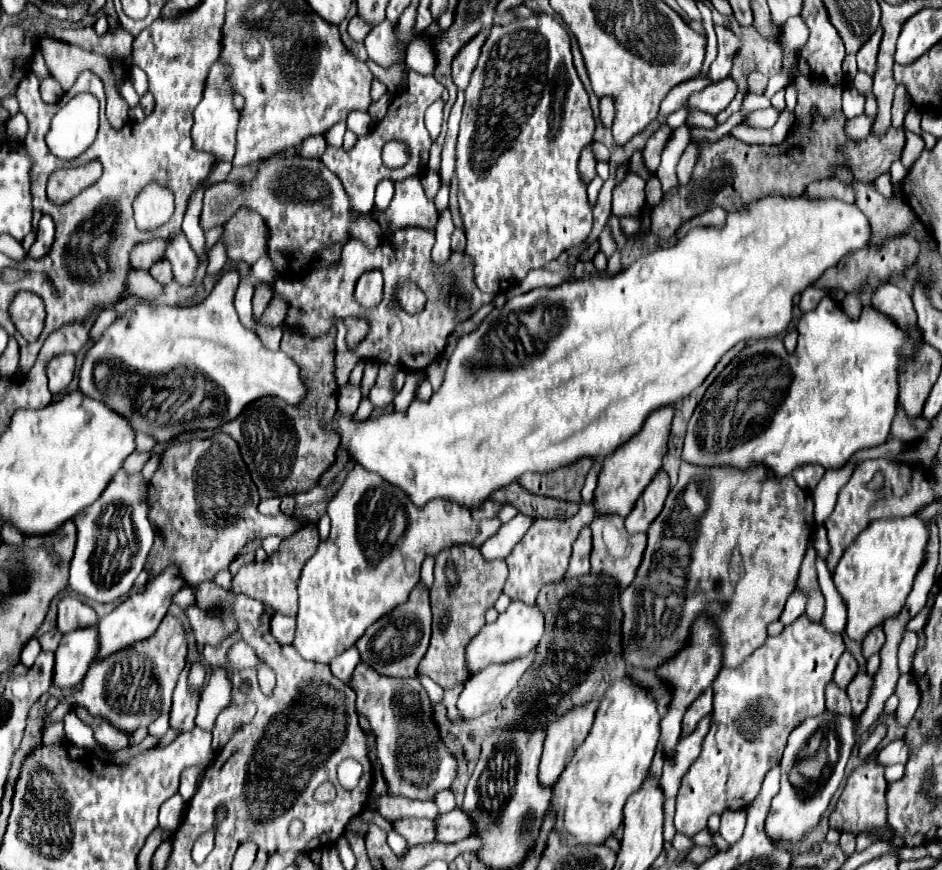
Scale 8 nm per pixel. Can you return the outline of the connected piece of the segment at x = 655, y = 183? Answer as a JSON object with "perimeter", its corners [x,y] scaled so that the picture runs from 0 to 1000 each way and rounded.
{"perimeter":[[[692,203],[686,213],[686,231],[690,233],[690,238],[699,236],[701,233],[701,226],[703,226],[703,215],[701,215],[701,208],[699,203]]]}

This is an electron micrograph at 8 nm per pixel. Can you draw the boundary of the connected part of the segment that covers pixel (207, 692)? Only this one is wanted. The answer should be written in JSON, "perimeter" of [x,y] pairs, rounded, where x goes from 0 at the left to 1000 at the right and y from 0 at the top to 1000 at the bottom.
{"perimeter":[[[227,767],[221,787],[214,794],[214,806],[210,810],[210,824],[208,824],[208,833],[214,838],[225,840],[229,824],[234,822],[234,817],[246,806],[246,783],[240,774],[238,767]]]}

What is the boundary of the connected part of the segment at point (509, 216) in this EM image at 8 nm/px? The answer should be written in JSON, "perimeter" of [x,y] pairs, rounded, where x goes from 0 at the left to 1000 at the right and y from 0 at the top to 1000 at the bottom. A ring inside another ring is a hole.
{"perimeter":[[[573,15],[573,17],[561,20],[561,36],[558,36],[558,24],[554,24],[554,22],[546,22],[544,26],[533,29],[533,31],[529,31],[529,29],[522,31],[520,43],[510,59],[510,68],[501,84],[499,98],[495,102],[495,118],[493,118],[486,169],[484,169],[484,174],[486,174],[484,199],[486,199],[486,213],[488,213],[486,231],[488,231],[488,245],[490,245],[495,272],[497,272],[495,291],[503,298],[503,316],[505,316],[505,328],[510,334],[522,337],[522,339],[539,334],[541,330],[537,330],[537,328],[546,328],[546,325],[554,323],[561,316],[561,311],[577,307],[582,300],[592,298],[597,289],[614,284],[624,275],[626,263],[628,263],[628,240],[622,229],[622,213],[614,199],[614,183],[616,183],[616,174],[628,164],[631,144],[633,144],[633,139],[628,134],[624,107],[618,100],[618,95],[611,86],[611,79],[607,75],[605,43],[603,43],[599,29],[588,24],[584,17]]]}

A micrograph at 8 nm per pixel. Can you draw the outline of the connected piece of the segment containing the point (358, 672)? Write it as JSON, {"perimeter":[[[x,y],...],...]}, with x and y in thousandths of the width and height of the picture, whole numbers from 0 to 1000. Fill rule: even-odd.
{"perimeter":[[[382,760],[369,785],[378,794],[378,815],[389,822],[401,849],[401,872],[412,898],[414,914],[437,918],[461,918],[463,911],[478,907],[484,895],[484,872],[476,866],[461,831],[461,813],[444,780],[423,780],[399,774]]]}

